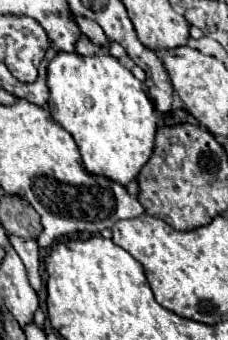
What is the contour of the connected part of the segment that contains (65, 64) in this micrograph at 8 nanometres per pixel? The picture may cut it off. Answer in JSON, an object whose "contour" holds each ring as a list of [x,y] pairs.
{"contour":[[[56,53],[48,65],[48,89],[50,113],[54,121],[72,133],[86,171],[108,177],[124,187],[134,181],[154,153],[158,131],[158,111],[144,83],[108,53],[92,57]]]}

